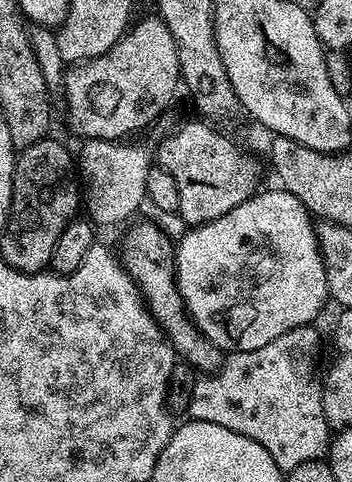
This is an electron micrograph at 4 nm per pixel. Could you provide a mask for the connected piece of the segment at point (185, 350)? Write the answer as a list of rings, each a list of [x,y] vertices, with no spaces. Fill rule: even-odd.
[[[133,225],[125,237],[123,261],[130,277],[137,282],[138,290],[145,304],[149,306],[149,312],[153,314],[153,318],[173,344],[173,351],[178,358],[201,369],[197,371],[202,374],[216,373],[223,364],[223,351],[198,331],[185,310],[185,304],[177,290],[174,242],[172,240],[169,242],[168,235],[157,225]]]

